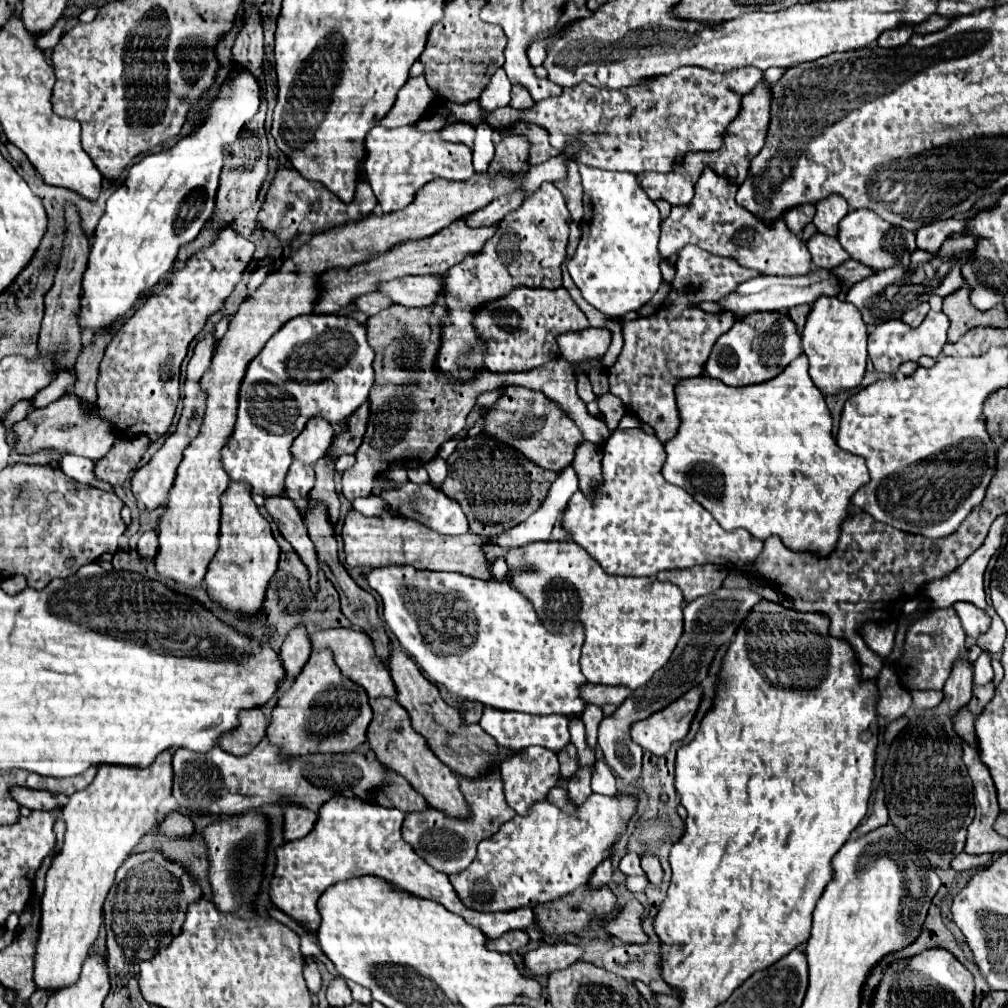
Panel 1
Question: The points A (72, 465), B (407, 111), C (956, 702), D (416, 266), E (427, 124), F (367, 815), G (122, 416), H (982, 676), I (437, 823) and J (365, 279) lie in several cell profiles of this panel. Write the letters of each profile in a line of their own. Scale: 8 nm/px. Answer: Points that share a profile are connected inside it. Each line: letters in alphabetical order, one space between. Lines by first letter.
A
B
C
D J
E
F
G
H
I

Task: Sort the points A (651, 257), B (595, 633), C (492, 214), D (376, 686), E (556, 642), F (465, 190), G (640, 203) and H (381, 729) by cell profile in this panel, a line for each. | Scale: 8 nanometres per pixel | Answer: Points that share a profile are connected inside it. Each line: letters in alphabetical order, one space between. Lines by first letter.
A G
B
C
D
E
F
H

